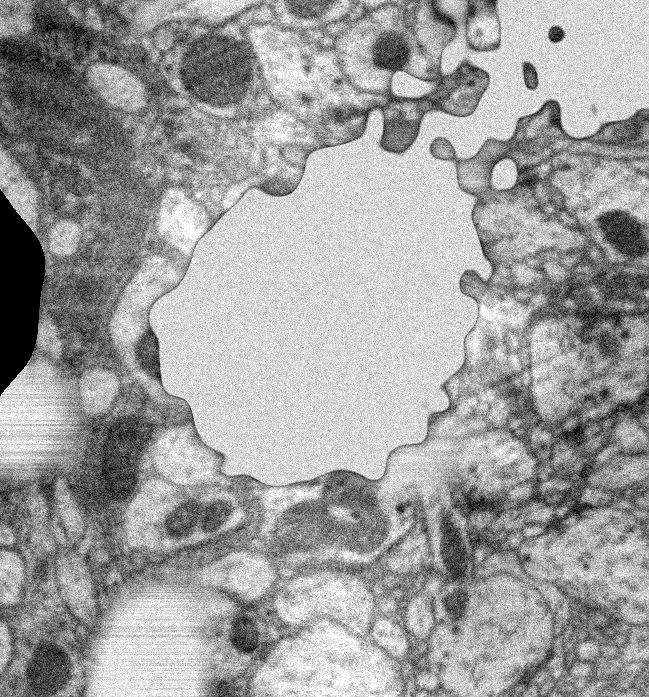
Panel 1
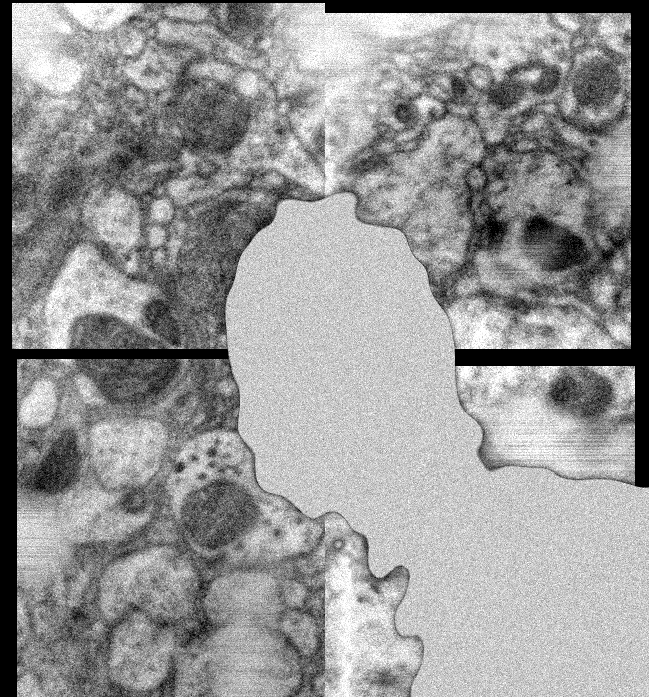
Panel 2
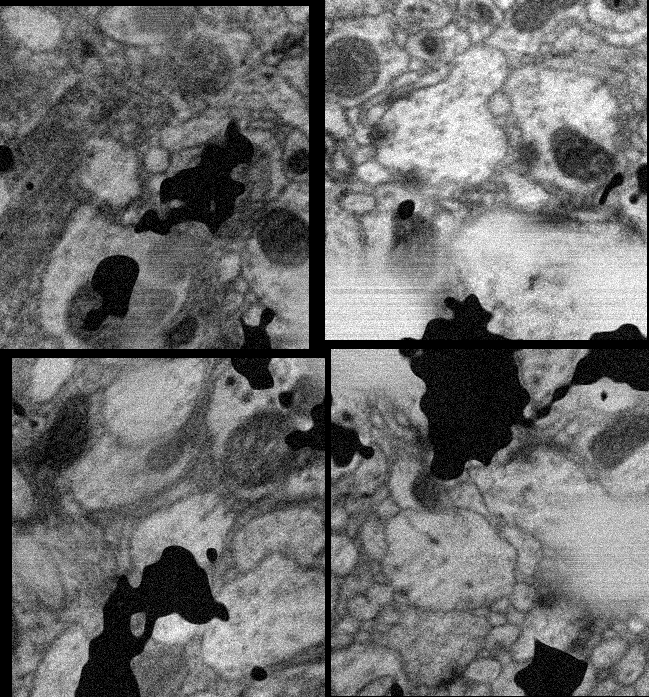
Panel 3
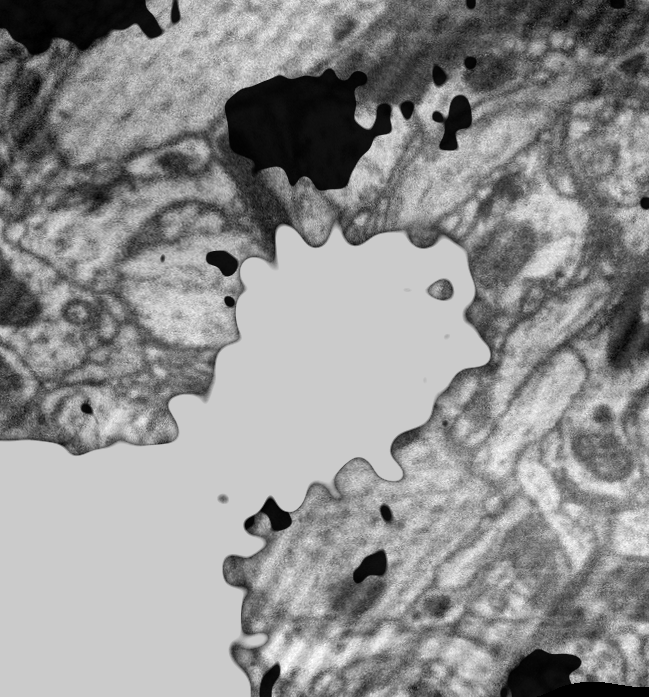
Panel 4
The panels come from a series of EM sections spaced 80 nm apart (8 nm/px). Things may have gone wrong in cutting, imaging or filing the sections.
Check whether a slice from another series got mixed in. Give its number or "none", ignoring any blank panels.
4

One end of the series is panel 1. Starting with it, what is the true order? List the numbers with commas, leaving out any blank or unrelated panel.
1, 3, 2

